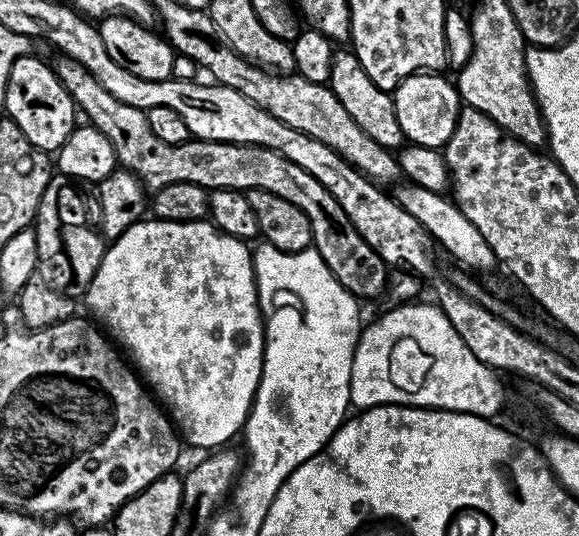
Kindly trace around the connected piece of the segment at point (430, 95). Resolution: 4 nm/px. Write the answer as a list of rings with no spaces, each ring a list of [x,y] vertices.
[[[416,72],[393,89],[391,95],[395,118],[399,118],[399,126],[409,144],[441,150],[451,138],[451,134],[455,134],[455,122],[461,113],[463,101],[456,83],[447,77],[448,75],[436,72]]]

